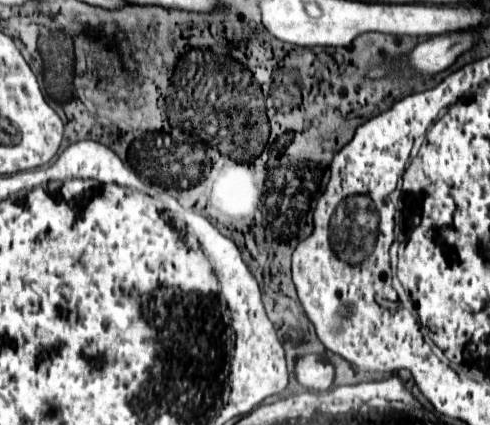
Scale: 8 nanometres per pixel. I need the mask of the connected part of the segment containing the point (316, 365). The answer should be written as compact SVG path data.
M305 355L305 357L297 359L295 377L297 377L299 385L303 385L309 391L325 391L333 383L335 369L329 361L325 363L323 357L319 357L319 355Z

